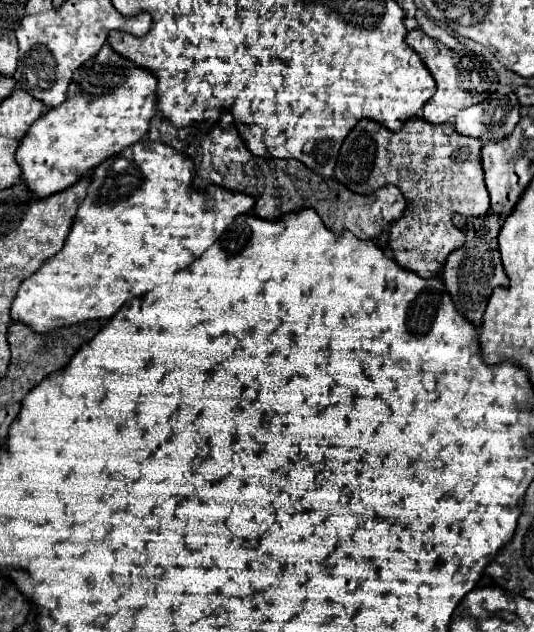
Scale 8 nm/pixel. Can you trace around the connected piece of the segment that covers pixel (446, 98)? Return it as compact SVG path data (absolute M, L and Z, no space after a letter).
M421 29L409 31L405 41L415 53L419 53L423 65L429 69L429 73L433 75L433 79L437 83L437 93L423 107L423 119L427 123L453 123L455 115L461 109L475 105L475 103L489 97L489 83L491 81L489 81L487 73L475 73L479 67L479 61L477 61L477 55L473 51L449 49L443 43L427 37Z

